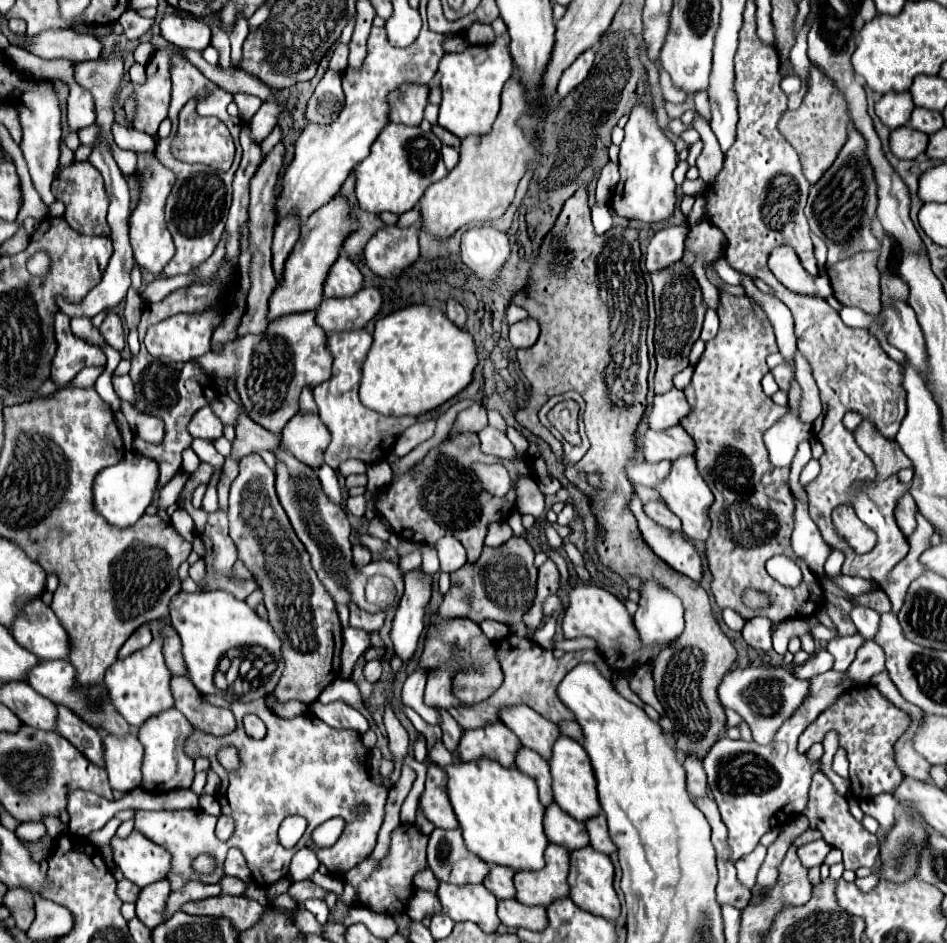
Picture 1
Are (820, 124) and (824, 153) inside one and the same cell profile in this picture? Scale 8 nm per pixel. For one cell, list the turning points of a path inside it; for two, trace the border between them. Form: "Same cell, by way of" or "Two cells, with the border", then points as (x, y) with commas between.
Same cell, by way of (813, 139)

